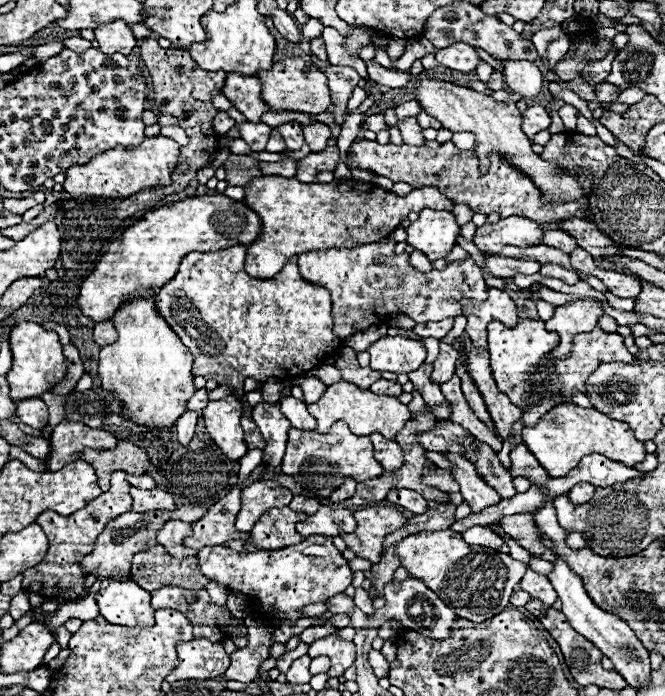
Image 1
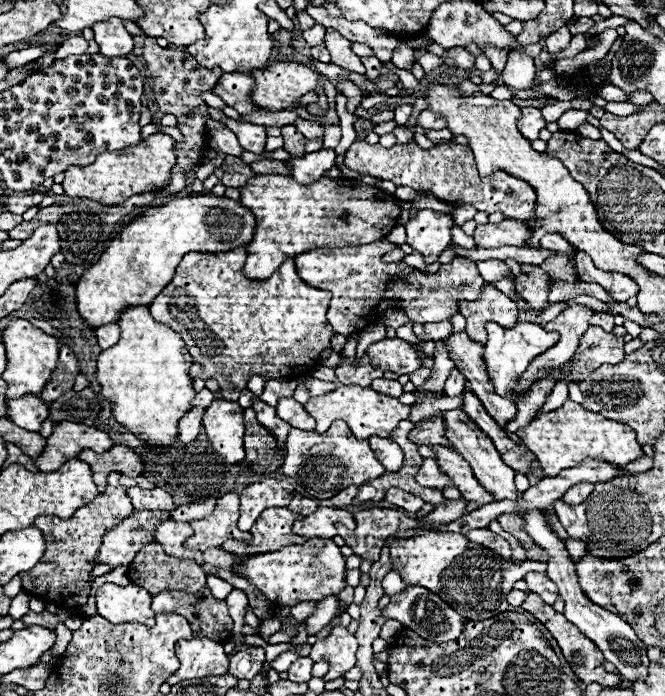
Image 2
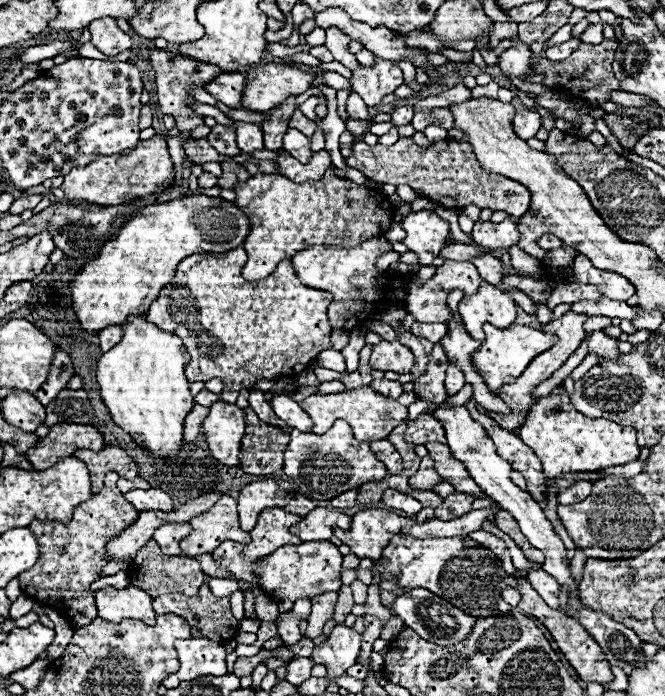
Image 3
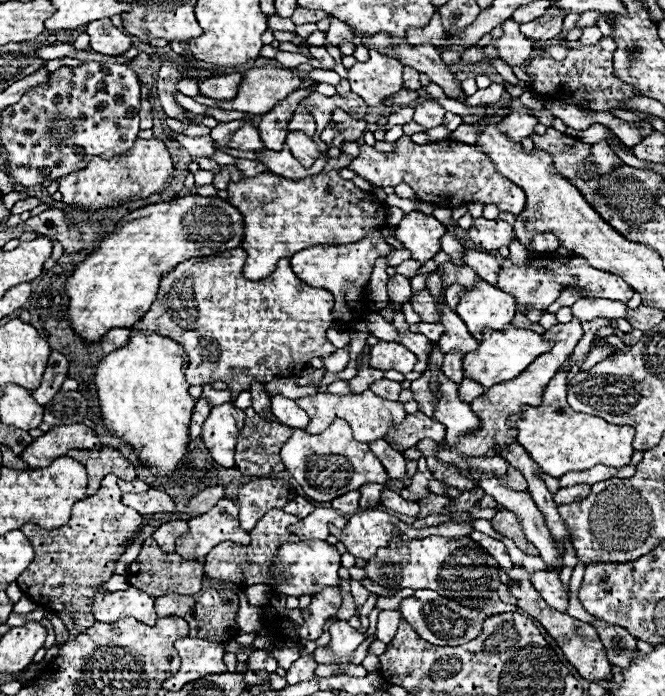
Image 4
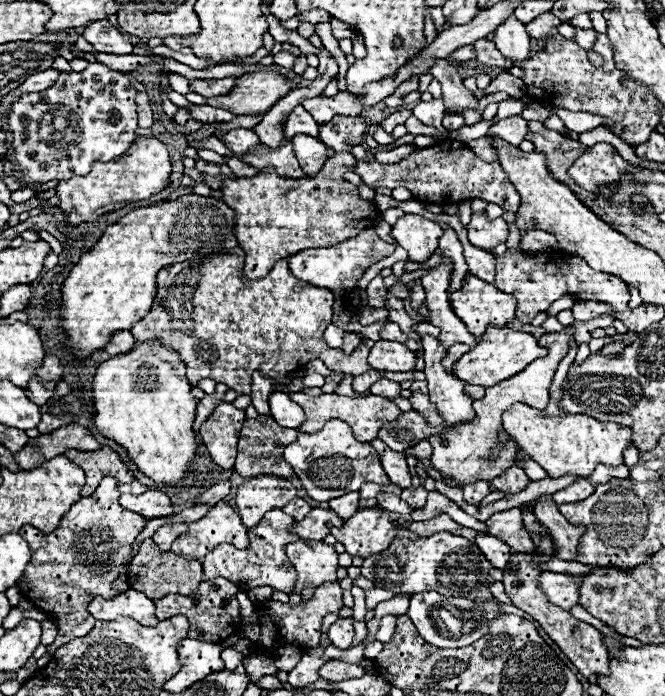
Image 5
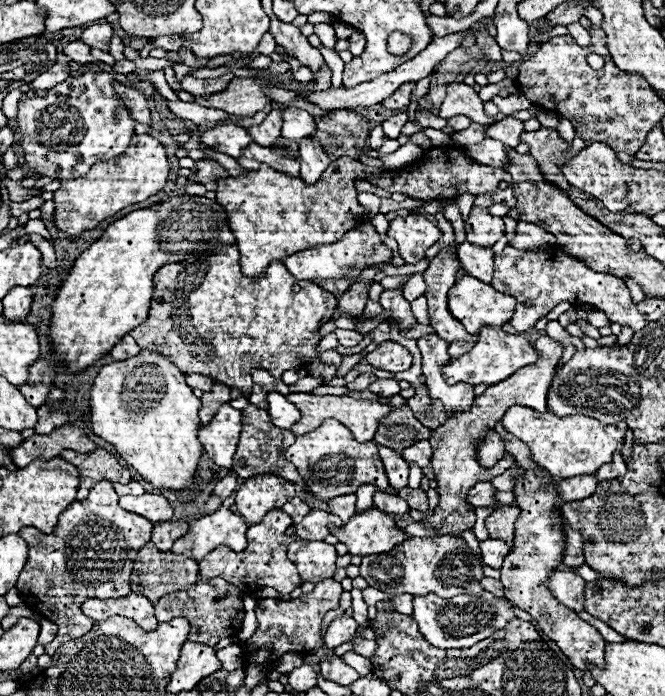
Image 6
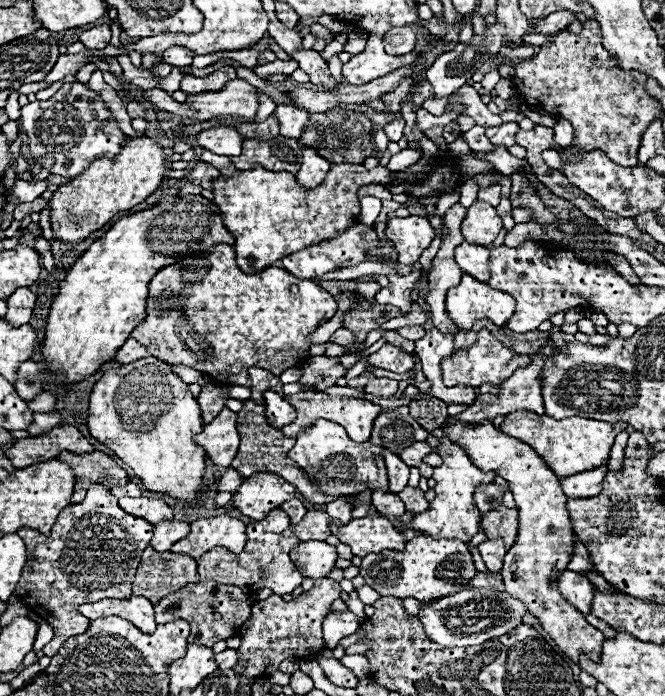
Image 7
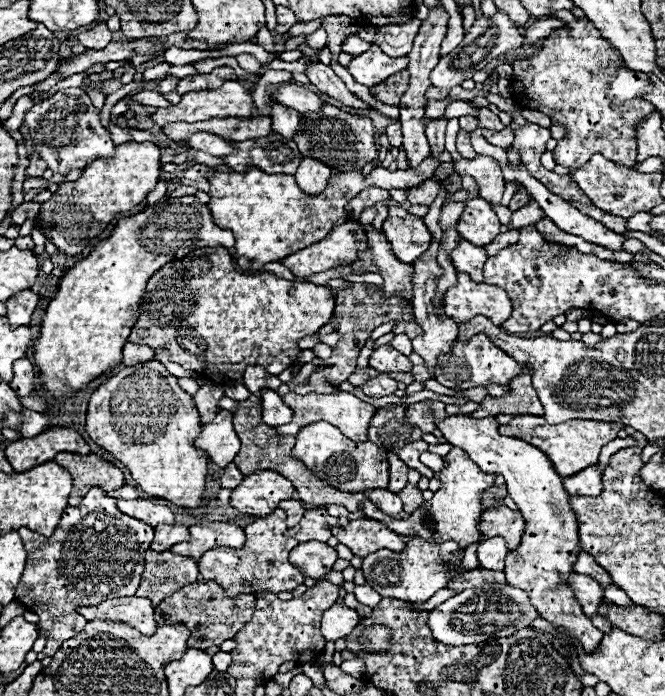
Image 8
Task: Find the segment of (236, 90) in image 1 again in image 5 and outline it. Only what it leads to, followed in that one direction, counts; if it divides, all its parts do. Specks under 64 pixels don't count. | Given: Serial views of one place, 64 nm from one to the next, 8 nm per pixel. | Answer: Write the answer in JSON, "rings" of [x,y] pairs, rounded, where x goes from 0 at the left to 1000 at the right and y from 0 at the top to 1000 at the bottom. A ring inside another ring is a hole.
{"rings":[[[346,109],[346,112],[334,112],[334,115],[286,115],[289,121],[289,129],[295,135],[304,135],[307,141],[310,138],[340,138],[352,121],[355,121],[355,109]]]}

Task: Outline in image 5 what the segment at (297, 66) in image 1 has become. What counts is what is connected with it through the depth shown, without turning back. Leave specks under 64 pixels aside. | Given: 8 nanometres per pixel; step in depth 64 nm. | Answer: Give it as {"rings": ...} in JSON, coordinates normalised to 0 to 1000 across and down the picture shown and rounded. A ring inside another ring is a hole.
{"rings":[[[385,101],[361,109],[343,138],[322,138],[310,144],[316,152],[352,161],[358,167],[385,167],[403,161],[436,129],[436,112],[430,112],[418,101]]]}

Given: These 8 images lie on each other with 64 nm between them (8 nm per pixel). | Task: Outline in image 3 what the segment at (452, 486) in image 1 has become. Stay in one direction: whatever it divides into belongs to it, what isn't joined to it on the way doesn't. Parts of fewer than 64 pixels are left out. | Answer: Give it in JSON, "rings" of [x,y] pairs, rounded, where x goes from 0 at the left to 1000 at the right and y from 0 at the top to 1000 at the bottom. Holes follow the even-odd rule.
{"rings":[[[638,655],[635,664],[632,664],[629,678],[617,687],[620,701],[641,701],[641,704],[650,704],[650,701],[653,701],[656,695],[662,695],[662,693],[668,693],[668,690],[656,681],[650,661],[647,661],[644,655]]]}

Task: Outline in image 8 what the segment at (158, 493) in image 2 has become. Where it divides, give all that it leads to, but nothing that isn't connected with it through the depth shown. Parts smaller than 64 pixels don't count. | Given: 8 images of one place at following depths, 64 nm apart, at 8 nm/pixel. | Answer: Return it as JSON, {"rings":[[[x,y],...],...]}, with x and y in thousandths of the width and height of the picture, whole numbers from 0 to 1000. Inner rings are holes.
{"rings":[[[214,716],[177,718],[177,730],[183,736],[189,736],[192,741],[202,741],[205,747],[214,747],[214,750],[220,750],[226,756],[241,753],[241,750],[262,753],[259,733],[253,727],[244,727],[244,724],[229,724],[226,718],[214,718]]]}

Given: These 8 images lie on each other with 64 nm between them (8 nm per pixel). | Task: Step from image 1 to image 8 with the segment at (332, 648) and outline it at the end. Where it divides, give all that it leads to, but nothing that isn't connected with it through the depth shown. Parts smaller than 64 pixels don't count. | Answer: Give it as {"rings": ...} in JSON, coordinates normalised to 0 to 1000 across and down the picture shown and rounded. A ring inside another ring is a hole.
{"rings":[[[502,868],[484,885],[484,914],[490,920],[511,920],[523,914],[538,894],[541,894],[541,885],[535,882],[535,876]]]}

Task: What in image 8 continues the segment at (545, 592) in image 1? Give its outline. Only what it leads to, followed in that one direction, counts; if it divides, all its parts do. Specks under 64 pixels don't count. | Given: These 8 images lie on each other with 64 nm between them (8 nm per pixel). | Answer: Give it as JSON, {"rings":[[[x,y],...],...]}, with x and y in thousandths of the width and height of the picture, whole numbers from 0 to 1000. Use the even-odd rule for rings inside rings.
{"rings":[[[857,825],[854,828],[854,842],[860,845],[872,874],[878,876],[881,885],[893,885],[893,874],[899,874],[899,862],[908,859],[905,853],[905,845],[896,833],[890,833],[887,828],[878,828],[878,825]]]}

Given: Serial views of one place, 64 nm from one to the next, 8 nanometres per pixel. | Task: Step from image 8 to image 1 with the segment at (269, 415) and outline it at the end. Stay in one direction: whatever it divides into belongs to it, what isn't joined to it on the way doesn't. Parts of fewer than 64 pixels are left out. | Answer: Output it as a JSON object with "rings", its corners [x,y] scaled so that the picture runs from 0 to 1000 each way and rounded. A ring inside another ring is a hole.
{"rings":[[[433,569],[421,578],[421,589],[436,603],[436,609],[442,615],[448,615],[448,618],[475,618],[475,603],[472,603],[472,598],[463,595],[457,578]]]}

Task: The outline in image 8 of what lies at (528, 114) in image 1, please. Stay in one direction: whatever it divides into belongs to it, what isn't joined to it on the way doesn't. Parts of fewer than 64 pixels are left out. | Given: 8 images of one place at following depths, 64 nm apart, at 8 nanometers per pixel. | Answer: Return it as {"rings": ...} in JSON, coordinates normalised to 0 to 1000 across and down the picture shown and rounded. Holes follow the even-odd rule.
{"rings":[[[761,181],[758,187],[752,190],[743,190],[743,187],[728,187],[728,198],[743,207],[743,210],[767,210],[773,204],[773,190],[767,181]]]}

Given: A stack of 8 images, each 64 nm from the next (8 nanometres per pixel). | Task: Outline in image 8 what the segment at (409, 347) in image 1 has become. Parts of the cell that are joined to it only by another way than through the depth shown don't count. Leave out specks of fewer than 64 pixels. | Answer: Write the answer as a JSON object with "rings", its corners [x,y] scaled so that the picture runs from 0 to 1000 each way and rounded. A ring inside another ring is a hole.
{"rings":[[[586,494],[565,500],[556,511],[556,529],[568,534],[617,534],[620,526],[623,523],[617,520],[617,514],[592,503]]]}

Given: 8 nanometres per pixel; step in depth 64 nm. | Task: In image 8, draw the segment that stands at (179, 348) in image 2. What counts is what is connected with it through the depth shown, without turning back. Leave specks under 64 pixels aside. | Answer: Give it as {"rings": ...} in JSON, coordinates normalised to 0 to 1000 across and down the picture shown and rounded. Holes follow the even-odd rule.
{"rings":[[[238,517],[189,526],[186,532],[153,549],[135,569],[129,598],[132,626],[198,678],[198,687],[208,693],[214,707],[220,707],[223,713],[250,716],[277,730],[295,730],[304,724],[304,707],[313,681],[313,655],[289,638],[301,615],[304,606],[289,569],[271,557],[268,543],[259,540]]]}

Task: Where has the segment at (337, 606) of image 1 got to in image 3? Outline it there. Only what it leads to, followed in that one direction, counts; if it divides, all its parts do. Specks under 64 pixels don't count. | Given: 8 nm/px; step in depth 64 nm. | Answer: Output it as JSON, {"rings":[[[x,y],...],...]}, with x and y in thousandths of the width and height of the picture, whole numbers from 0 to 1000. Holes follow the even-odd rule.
{"rings":[[[490,851],[469,862],[469,882],[463,885],[460,917],[478,917],[484,911],[484,899],[502,885],[502,851]]]}

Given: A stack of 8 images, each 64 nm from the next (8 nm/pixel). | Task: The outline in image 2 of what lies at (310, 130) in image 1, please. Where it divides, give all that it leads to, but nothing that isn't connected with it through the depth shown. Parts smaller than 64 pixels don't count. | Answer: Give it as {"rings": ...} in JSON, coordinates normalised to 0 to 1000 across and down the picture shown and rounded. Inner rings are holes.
{"rings":[[[445,172],[442,181],[463,198],[463,201],[481,201],[487,198],[487,181],[478,175],[466,175],[466,172]]]}

